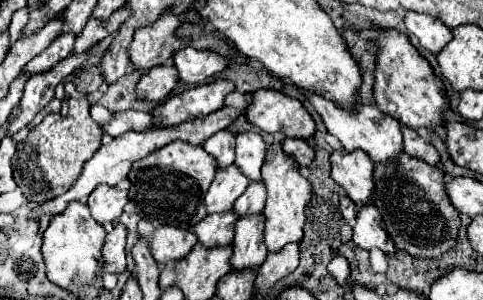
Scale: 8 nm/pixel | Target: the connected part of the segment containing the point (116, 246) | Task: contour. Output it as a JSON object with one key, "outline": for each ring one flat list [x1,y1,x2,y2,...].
{"outline":[[116,223,108,233,102,255,104,255,104,271,106,273,124,273,126,271,126,227]]}

